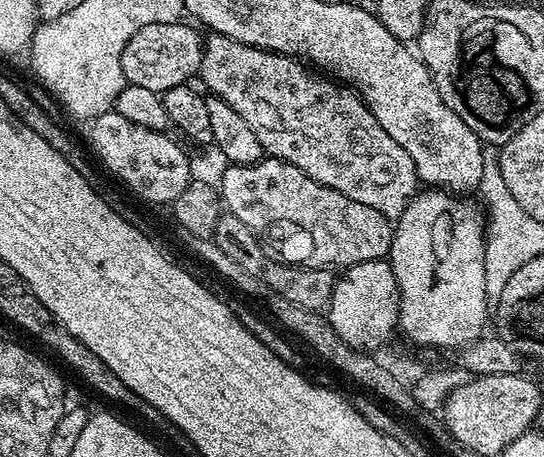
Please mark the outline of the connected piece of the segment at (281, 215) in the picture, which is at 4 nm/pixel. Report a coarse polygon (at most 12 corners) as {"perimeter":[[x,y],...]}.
{"perimeter":[[284,160],[217,188],[284,264],[382,260],[381,210]]}

